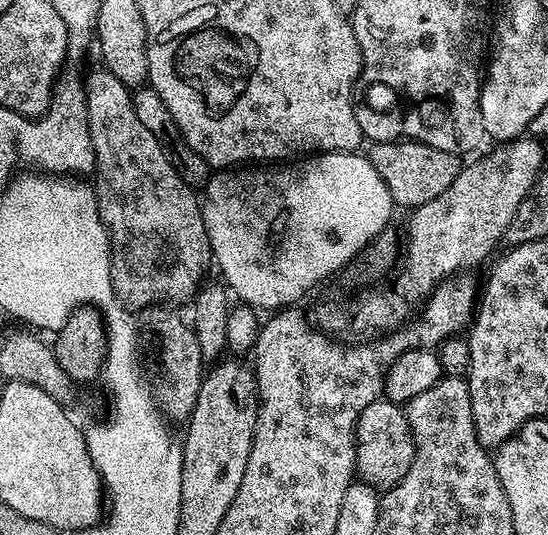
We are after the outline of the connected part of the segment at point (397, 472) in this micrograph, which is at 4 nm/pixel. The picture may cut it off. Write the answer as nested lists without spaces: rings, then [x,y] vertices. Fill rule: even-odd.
[[[374,401],[369,403],[369,407],[365,407],[365,411],[355,423],[354,431],[355,468],[358,476],[376,491],[386,491],[401,483],[401,479],[405,479],[405,471],[409,471],[413,463],[415,454],[406,412],[394,401]]]

